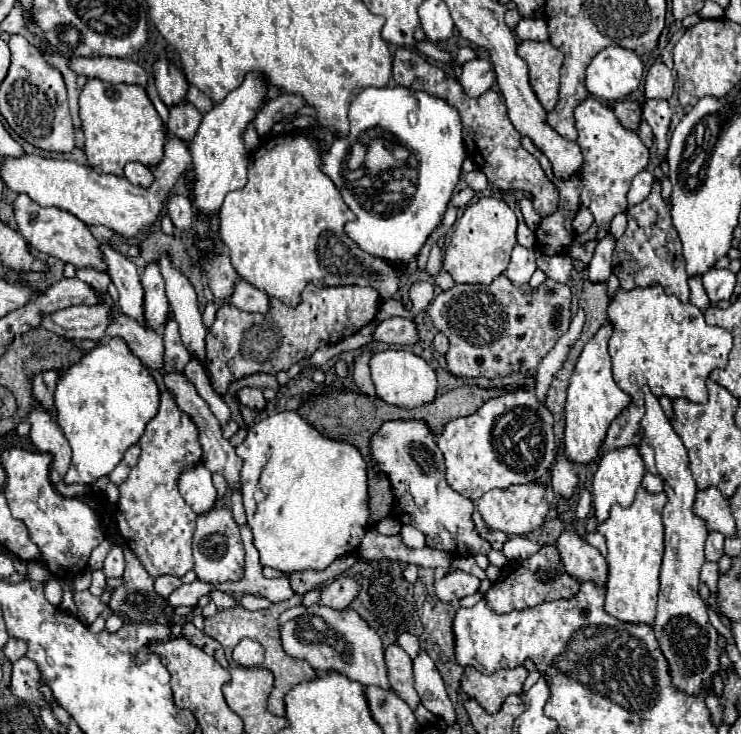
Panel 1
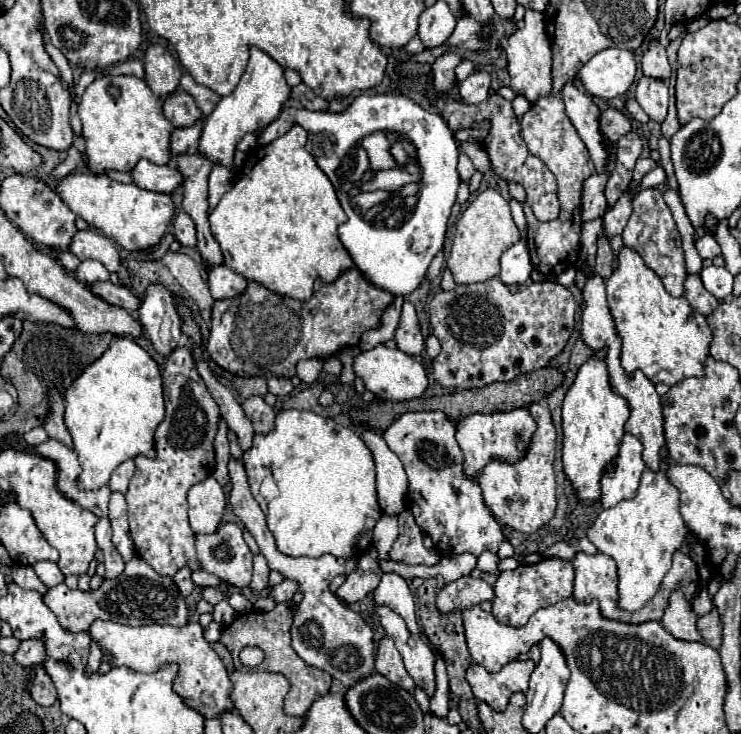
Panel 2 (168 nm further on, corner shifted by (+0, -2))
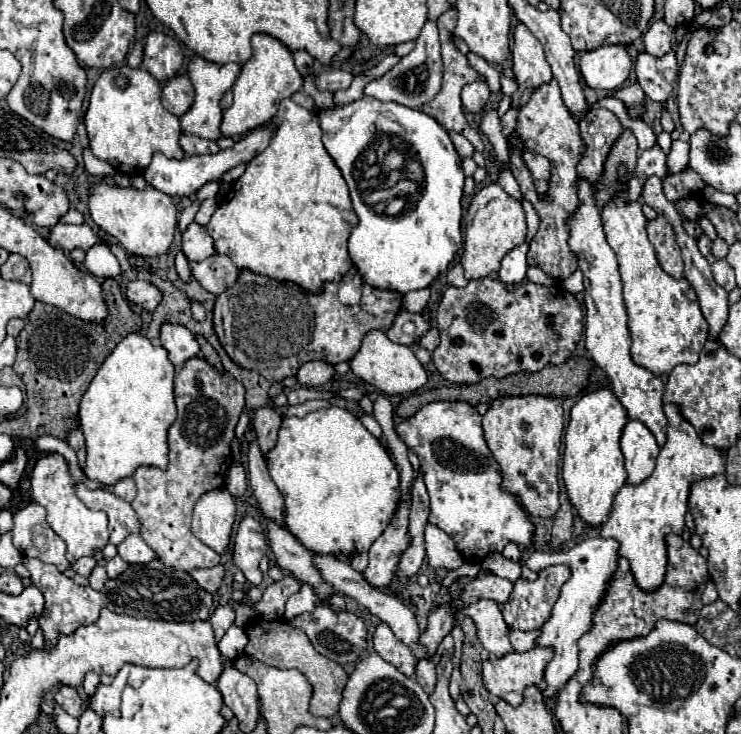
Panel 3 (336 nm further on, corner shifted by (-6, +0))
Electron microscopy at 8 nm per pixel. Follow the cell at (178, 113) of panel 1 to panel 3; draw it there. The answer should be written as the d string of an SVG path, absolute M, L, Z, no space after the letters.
M173 76L171 80L167 80L163 84L161 100L163 100L163 106L171 114L183 116L193 104L193 94L195 92L193 92L193 86L187 76Z

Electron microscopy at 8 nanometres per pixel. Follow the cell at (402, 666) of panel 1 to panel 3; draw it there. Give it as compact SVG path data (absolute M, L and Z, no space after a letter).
M383 622L375 628L373 648L375 648L375 652L377 652L383 660L387 660L387 662L393 664L395 668L399 668L405 676L413 676L413 674L415 674L415 664L417 664L415 654L413 654L411 648L407 648L407 644L403 644L403 642L393 634L393 630L391 630L387 624L383 624Z

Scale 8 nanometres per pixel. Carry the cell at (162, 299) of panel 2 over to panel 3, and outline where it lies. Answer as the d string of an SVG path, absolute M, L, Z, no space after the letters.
M163 324L161 328L161 346L169 352L169 360L181 368L187 360L201 356L201 348L195 336L177 324Z

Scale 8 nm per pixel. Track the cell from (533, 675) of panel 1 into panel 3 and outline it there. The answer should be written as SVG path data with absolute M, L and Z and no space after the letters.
M511 630L509 632L509 640L515 652L527 652L535 646L535 638L539 636L539 630L533 632L521 632L521 630Z

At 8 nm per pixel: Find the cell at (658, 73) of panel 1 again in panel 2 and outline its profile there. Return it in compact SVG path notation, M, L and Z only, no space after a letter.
M651 42L649 50L643 56L643 74L649 78L661 78L663 82L669 80L671 76L671 66L667 62L665 48L659 42Z

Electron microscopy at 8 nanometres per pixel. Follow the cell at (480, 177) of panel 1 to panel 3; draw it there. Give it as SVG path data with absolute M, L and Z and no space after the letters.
M449 132L449 136L451 136L451 142L453 142L453 146L455 146L455 150L457 150L457 154L459 154L461 158L465 158L465 156L473 156L475 148L469 144L467 138L463 138L463 136L457 134L457 132Z

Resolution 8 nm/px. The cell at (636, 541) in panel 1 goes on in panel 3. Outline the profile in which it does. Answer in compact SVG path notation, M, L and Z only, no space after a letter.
M665 404L665 414L669 414L667 442L657 456L657 466L653 474L641 484L625 484L613 498L613 510L609 520L601 526L603 538L615 538L621 548L619 554L631 562L631 572L643 590L653 590L665 578L667 570L667 534L681 534L687 514L687 500L691 486L701 478L711 478L725 472L725 454L715 446L703 444L693 424L683 420L677 404Z

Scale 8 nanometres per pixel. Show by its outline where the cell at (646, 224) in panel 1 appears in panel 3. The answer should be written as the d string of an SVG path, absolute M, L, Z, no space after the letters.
M657 216L655 220L651 220L647 224L647 232L649 232L649 242L655 246L657 260L661 264L661 268L667 274L671 274L673 278L683 278L681 250L675 242L675 234L673 234L671 224L663 216Z

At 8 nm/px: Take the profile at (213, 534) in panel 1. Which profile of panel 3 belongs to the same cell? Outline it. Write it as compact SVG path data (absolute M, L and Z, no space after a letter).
M245 516L239 524L237 536L235 536L235 548L233 548L233 562L235 566L245 574L247 582L259 586L261 584L261 570L259 562L265 556L269 544L265 536L265 528L259 520Z

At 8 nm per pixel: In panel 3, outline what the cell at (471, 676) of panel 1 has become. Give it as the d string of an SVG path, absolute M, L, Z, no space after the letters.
M535 646L531 652L509 652L501 658L489 658L483 662L483 684L493 696L519 706L523 702L523 690L543 682L543 672L551 658L551 646Z

